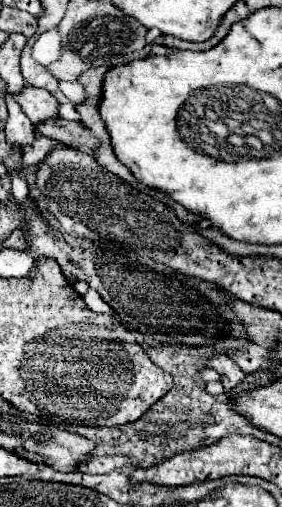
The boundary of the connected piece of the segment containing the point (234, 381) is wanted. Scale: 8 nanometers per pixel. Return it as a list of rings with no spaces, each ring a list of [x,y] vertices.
[[[226,355],[210,357],[210,359],[208,359],[208,365],[220,373],[226,397],[230,397],[230,395],[228,395],[230,389],[234,389],[234,387],[236,387],[240,381],[244,381],[244,377],[246,377],[246,373],[244,373],[230,357],[226,357]]]

